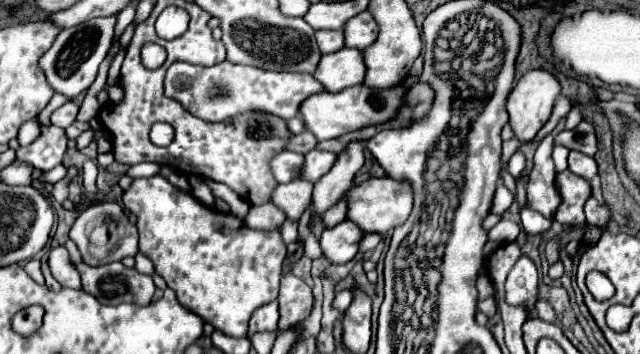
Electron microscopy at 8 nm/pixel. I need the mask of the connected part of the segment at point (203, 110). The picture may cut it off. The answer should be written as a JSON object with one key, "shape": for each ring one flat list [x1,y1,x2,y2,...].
{"shape":[[173,62,165,76,165,94,177,100,187,112,205,122,225,122,245,110,265,110,285,120,299,116,299,106,305,98,323,92,313,74,299,72,269,72,255,66,239,66,221,62,217,66,197,66,187,62]]}

